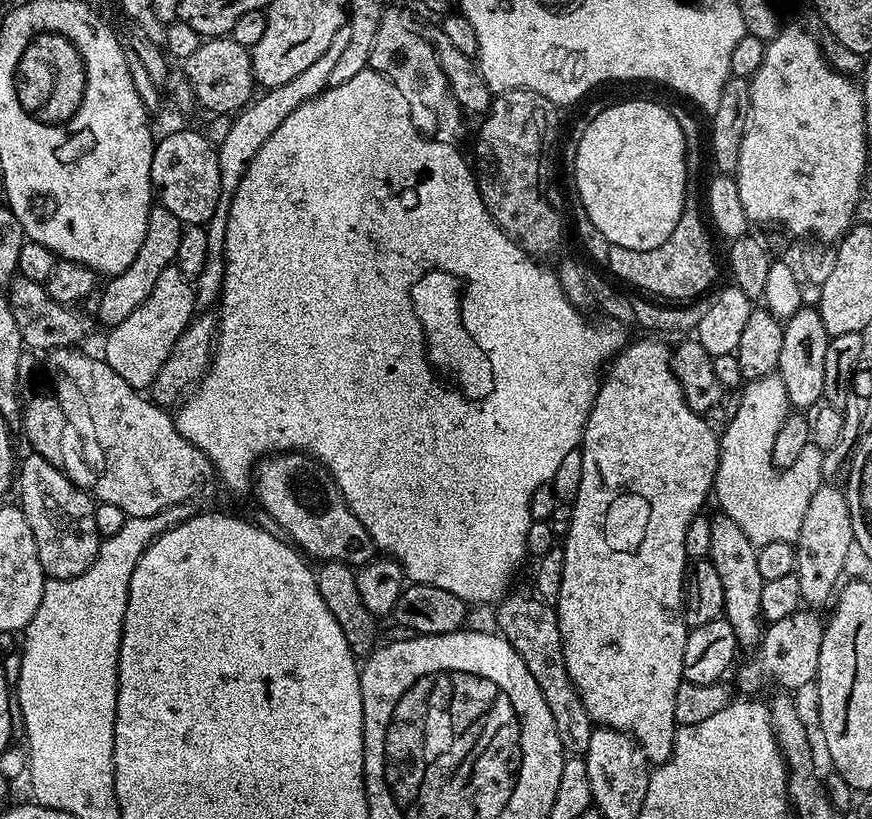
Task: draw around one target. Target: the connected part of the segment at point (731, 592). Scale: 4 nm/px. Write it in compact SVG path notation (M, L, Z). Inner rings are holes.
M723 514L713 515L710 524L710 554L714 570L718 570L718 578L722 578L722 594L724 595L723 619L734 626L736 643L741 649L755 649L759 645L762 635L762 617L760 614L762 604L762 586L764 579L758 571L757 545L742 534L742 526L734 522L734 518Z

